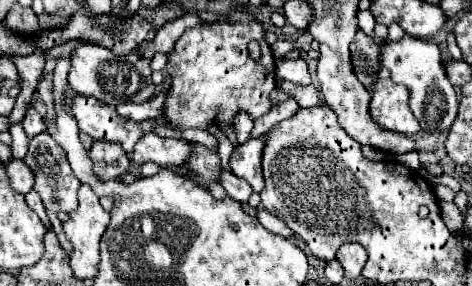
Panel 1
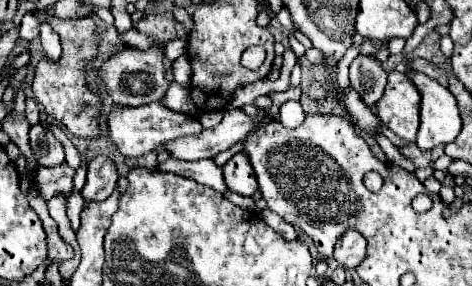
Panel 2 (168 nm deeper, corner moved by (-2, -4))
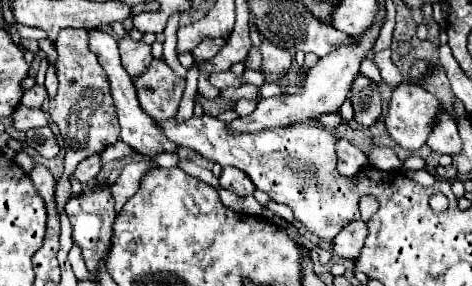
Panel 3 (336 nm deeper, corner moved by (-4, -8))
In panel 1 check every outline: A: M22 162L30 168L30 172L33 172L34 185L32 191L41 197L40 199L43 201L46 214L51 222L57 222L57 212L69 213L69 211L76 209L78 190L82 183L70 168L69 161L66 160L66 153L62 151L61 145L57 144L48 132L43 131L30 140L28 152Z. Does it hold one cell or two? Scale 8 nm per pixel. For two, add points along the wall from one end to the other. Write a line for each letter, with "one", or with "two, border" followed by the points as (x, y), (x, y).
A: one

